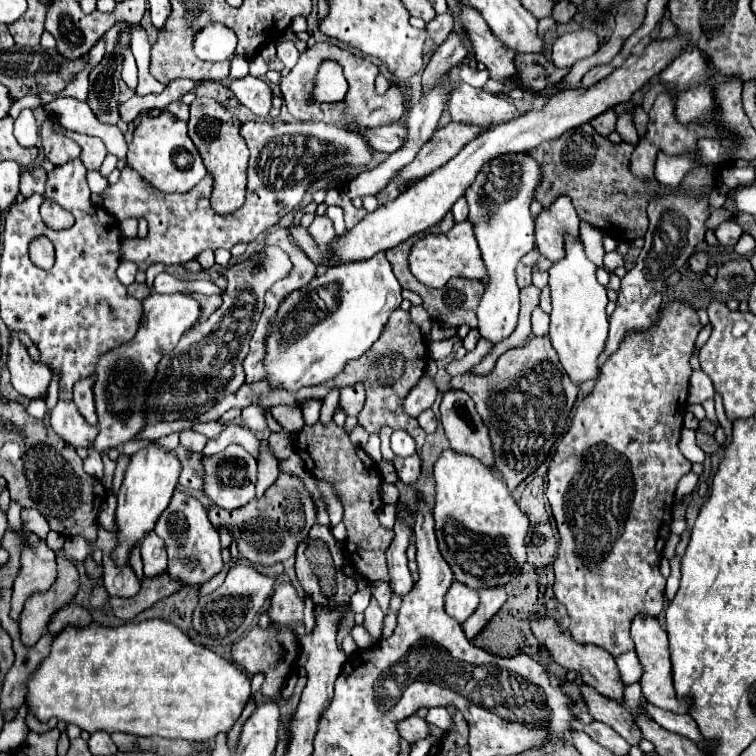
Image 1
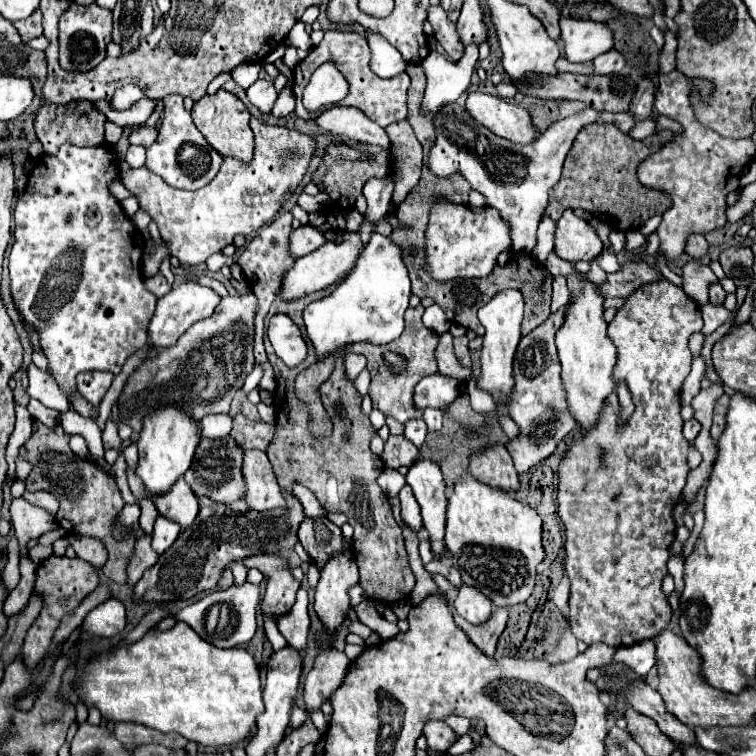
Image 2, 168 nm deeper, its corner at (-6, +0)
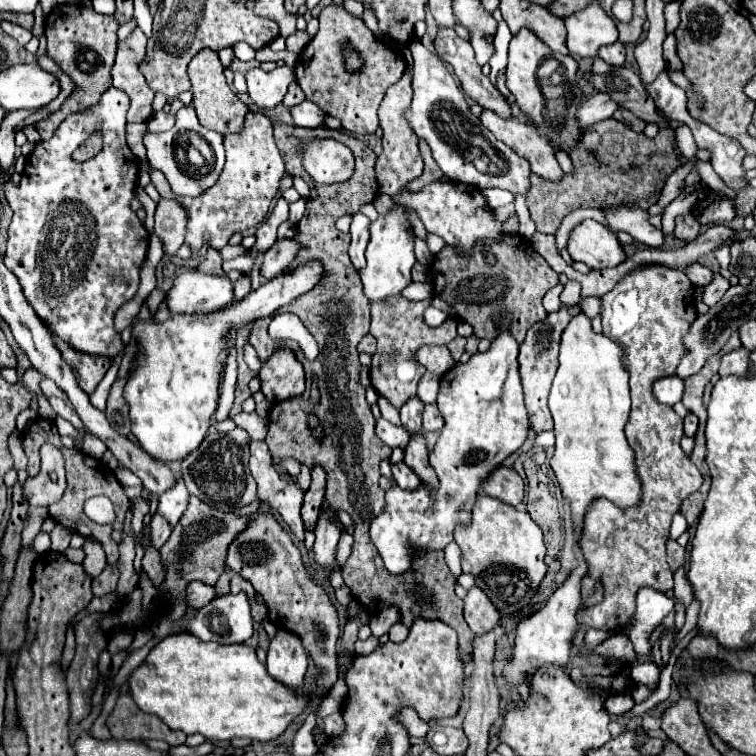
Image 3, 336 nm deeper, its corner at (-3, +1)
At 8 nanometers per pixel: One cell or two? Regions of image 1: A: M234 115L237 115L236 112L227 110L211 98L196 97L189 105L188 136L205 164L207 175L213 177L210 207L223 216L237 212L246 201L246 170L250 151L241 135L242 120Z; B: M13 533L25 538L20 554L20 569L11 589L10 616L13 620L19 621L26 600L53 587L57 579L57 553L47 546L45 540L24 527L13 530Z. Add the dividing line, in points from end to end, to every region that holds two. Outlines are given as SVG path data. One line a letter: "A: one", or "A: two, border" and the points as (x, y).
A: one
B: one

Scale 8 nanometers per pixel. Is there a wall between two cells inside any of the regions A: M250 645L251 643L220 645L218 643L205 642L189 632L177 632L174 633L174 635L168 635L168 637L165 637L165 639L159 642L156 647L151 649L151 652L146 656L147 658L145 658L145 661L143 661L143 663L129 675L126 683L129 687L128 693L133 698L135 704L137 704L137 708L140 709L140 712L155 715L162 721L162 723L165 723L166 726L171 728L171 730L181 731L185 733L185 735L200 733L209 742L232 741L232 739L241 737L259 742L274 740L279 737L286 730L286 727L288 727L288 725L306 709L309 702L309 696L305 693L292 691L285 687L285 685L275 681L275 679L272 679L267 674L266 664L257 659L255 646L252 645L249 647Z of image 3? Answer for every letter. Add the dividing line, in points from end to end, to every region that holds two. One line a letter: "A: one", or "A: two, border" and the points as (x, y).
A: one

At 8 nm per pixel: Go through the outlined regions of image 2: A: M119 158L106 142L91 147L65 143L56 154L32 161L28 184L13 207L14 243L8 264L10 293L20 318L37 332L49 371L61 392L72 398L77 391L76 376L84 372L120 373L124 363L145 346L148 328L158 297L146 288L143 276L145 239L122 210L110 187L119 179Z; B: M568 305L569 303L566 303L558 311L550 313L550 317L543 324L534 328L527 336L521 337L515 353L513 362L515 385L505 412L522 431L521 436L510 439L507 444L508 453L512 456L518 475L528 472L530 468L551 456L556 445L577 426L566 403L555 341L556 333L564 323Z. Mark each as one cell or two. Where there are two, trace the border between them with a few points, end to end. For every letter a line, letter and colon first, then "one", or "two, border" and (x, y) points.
A: one
B: one

